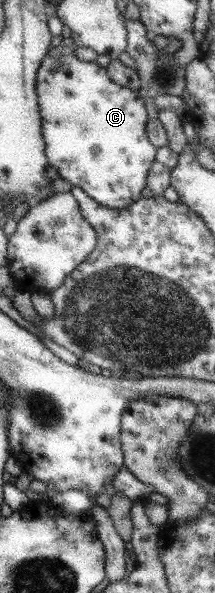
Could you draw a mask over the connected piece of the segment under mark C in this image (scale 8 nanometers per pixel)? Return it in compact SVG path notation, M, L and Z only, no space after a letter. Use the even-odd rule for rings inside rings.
M73 54L57 57L45 57L42 60L39 70L37 70L37 87L39 113L42 119L43 139L45 140L46 158L49 166L53 166L58 170L61 178L64 178L72 184L73 187L79 187L85 191L87 196L91 197L95 202L101 203L101 206L107 208L127 208L133 202L142 197L143 188L147 187L146 178L149 174L149 169L156 160L158 148L155 147L147 137L146 125L148 124L149 116L145 107L144 98L139 95L138 91L130 90L123 86L117 85L109 79L107 69L99 66L95 61L83 61L75 57Z

